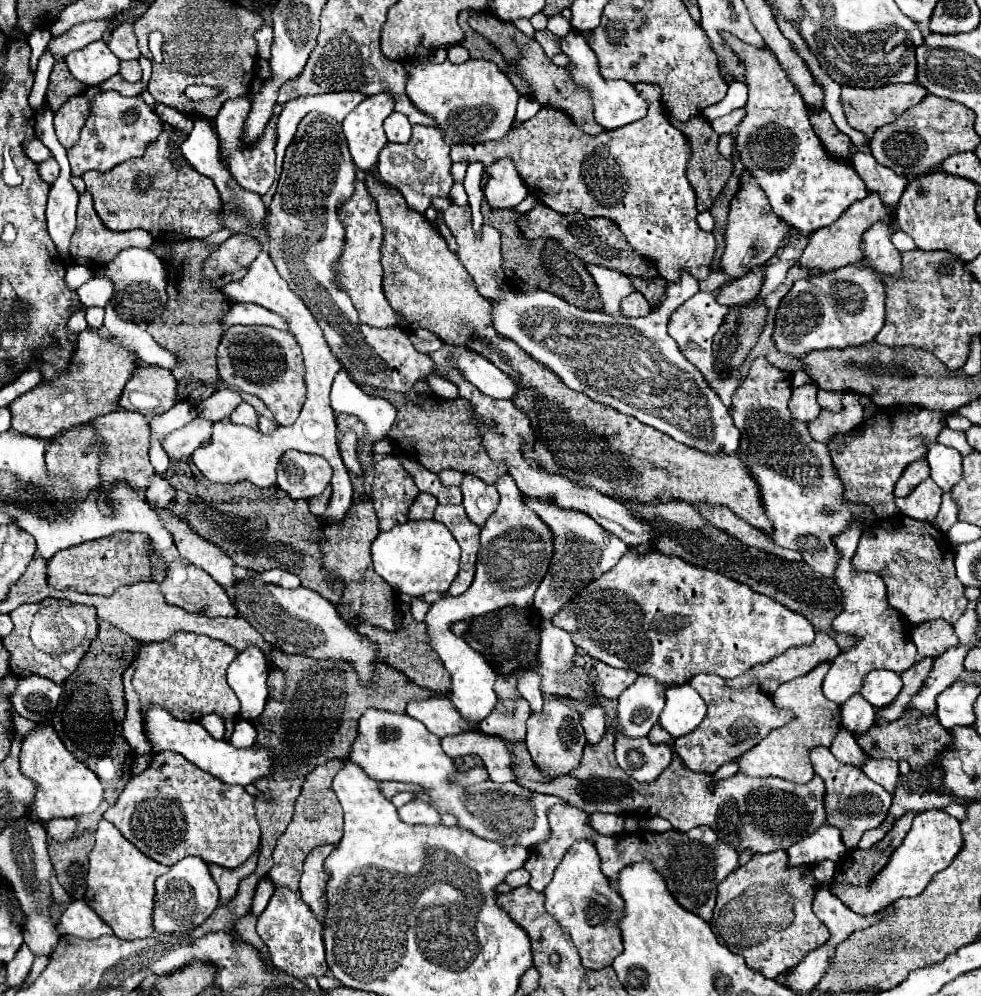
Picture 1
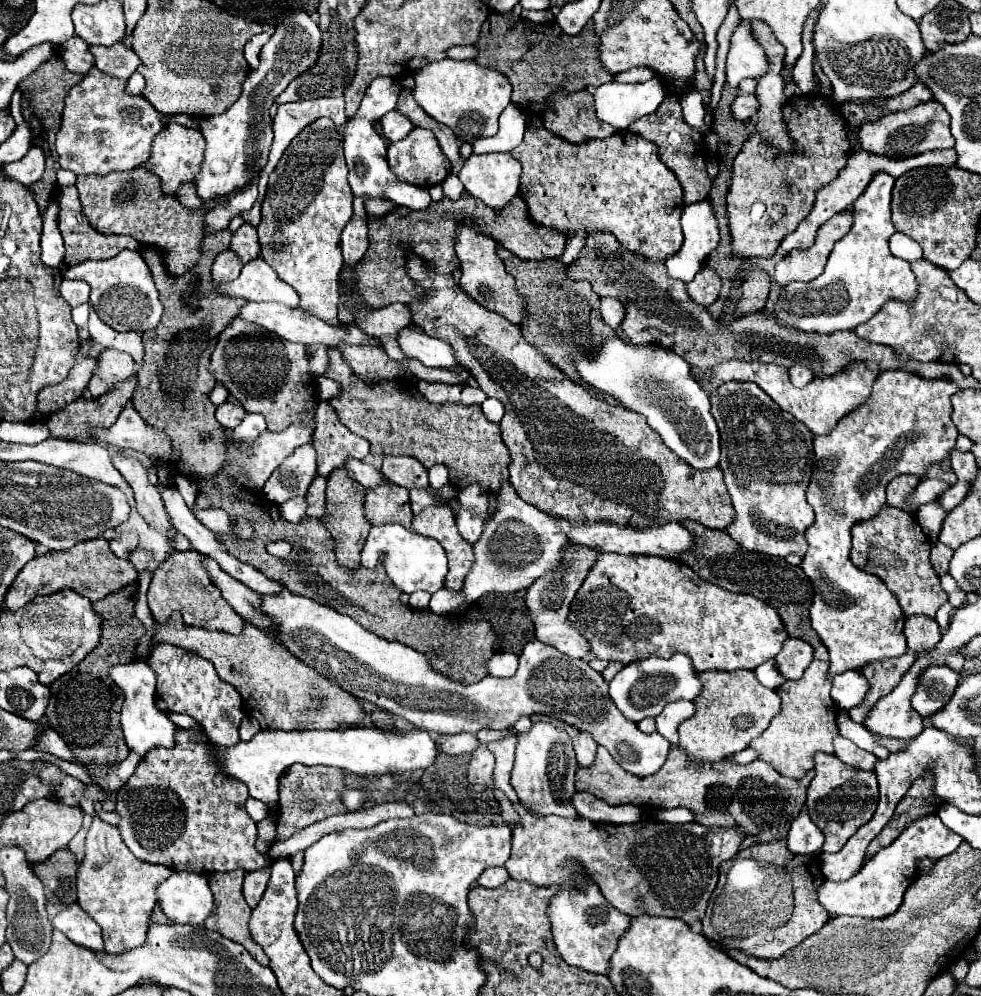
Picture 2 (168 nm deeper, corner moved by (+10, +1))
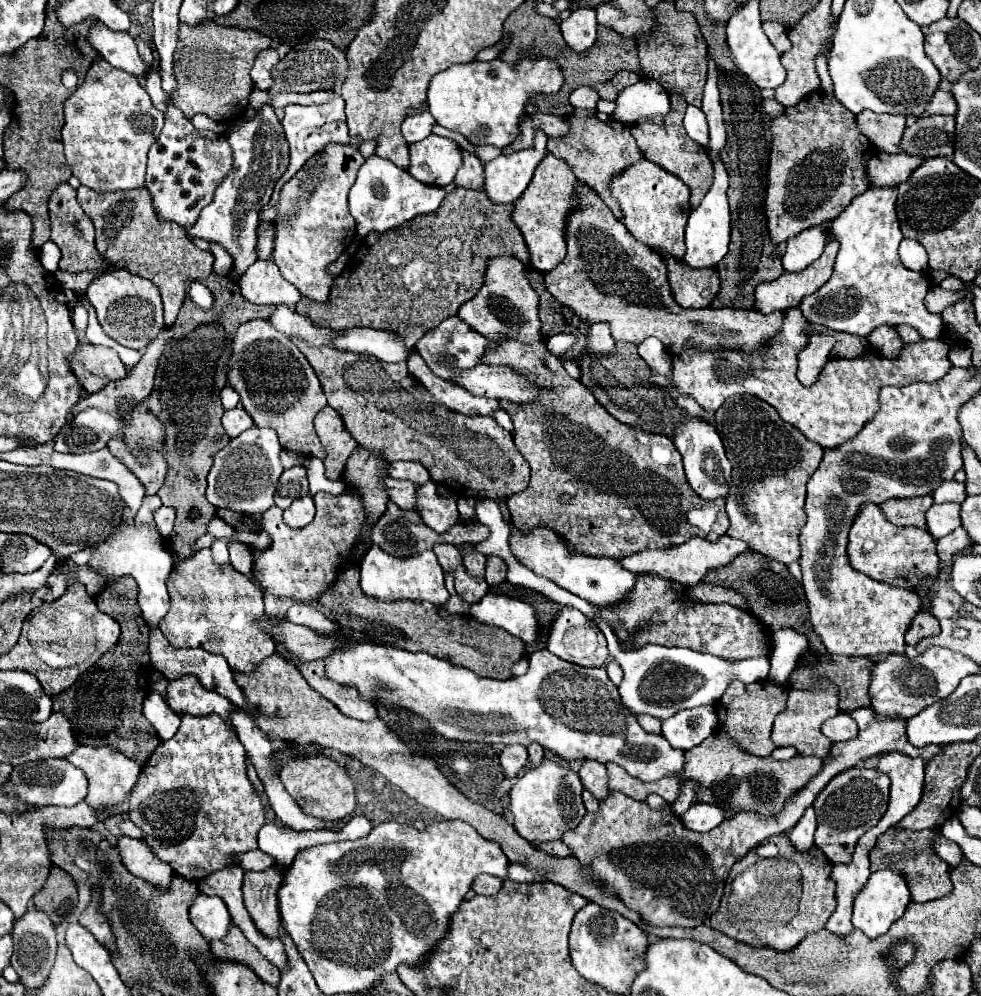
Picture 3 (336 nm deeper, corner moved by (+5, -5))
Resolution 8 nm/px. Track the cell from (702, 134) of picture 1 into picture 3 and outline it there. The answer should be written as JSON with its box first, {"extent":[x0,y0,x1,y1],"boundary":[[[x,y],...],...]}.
{"extent":[632,96,712,208],"boundary":[[[670,96],[670,112],[666,114],[666,118],[658,118],[658,120],[640,120],[638,124],[634,124],[632,136],[640,148],[640,152],[644,154],[646,160],[658,164],[660,168],[664,168],[666,172],[678,176],[688,188],[690,188],[690,206],[698,208],[698,204],[702,202],[706,190],[710,188],[710,180],[712,180],[712,162],[708,158],[708,152],[704,146],[696,144],[694,140],[688,138],[684,126],[682,126],[682,118],[686,112],[686,100],[682,96]]]}

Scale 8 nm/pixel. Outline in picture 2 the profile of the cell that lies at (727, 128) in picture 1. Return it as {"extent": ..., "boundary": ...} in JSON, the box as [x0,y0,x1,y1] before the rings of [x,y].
{"extent":[731,94,757,120],"boundary":[[[739,94],[737,100],[731,106],[733,118],[737,120],[749,120],[757,112],[757,96],[755,94]]]}

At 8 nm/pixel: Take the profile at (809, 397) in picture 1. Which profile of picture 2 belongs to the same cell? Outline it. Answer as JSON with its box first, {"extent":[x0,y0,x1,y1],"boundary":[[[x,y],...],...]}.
{"extent":[789,366,813,386],"boundary":[[[793,366],[789,368],[789,376],[795,386],[807,386],[813,380],[813,370],[809,366]]]}

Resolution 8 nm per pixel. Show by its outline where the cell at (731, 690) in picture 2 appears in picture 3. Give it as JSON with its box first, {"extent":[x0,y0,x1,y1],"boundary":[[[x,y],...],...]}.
{"extent":[716,680,788,756],"boundary":[[[732,680],[720,702],[716,704],[716,716],[730,740],[734,740],[744,752],[752,756],[770,756],[772,750],[776,748],[770,740],[772,724],[776,714],[786,708],[788,692],[782,686],[776,686],[768,680],[760,680],[756,684],[744,684],[740,680]]]}

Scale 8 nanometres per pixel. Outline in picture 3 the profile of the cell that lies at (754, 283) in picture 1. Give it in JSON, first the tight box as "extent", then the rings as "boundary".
{"extent":[660,252,720,308],"boundary":[[[660,252],[670,266],[670,286],[674,292],[674,300],[682,304],[682,308],[706,308],[712,304],[714,296],[720,292],[720,276],[716,268],[686,268],[680,260],[666,256]]]}

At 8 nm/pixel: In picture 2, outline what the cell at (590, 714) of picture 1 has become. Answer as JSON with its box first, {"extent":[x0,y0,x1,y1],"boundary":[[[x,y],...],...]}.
{"extent":[573,732,597,766],"boundary":[[[577,732],[575,738],[573,738],[573,748],[575,748],[575,754],[577,754],[577,762],[579,766],[593,766],[593,760],[595,760],[595,750],[597,750],[597,744],[595,740],[587,734],[587,732]]]}

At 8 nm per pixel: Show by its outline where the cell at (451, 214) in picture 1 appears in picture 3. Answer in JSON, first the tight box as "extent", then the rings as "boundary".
{"extent":[458,256,540,342],"boundary":[[[496,256],[488,260],[484,274],[484,284],[472,300],[460,306],[458,316],[470,324],[478,334],[486,338],[510,336],[520,342],[540,340],[540,320],[538,320],[538,294],[526,280],[526,266],[512,256]]]}

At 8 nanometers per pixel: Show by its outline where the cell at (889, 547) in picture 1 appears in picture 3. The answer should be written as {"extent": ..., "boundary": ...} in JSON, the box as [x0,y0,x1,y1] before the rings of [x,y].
{"extent":[848,504,940,610],"boundary":[[[864,504],[858,518],[854,520],[854,524],[850,528],[848,556],[850,556],[850,564],[858,572],[862,572],[878,582],[916,592],[922,598],[922,610],[930,610],[928,596],[932,592],[932,586],[930,588],[922,586],[922,580],[932,578],[932,584],[940,582],[940,570],[938,570],[938,554],[936,554],[934,538],[926,530],[894,526],[884,516],[880,506]]]}

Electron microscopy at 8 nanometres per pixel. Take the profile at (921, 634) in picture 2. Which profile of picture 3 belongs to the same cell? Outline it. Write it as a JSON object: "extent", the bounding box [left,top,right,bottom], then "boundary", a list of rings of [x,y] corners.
{"extent":[906,612,940,646],"boundary":[[[918,612],[910,624],[910,630],[906,632],[906,644],[916,646],[922,638],[938,636],[938,632],[940,632],[938,620],[930,612]]]}

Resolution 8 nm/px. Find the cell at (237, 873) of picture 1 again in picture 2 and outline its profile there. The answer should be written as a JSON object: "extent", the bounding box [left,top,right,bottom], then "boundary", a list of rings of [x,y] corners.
{"extent":[205,870,269,966],"boundary":[[[233,870],[233,872],[225,872],[225,874],[211,874],[209,876],[209,884],[211,884],[211,890],[215,894],[215,908],[213,908],[213,914],[205,920],[205,928],[207,930],[213,930],[213,932],[219,932],[221,936],[241,944],[259,964],[263,966],[269,966],[269,958],[267,954],[263,952],[263,948],[251,938],[249,934],[249,928],[247,928],[247,922],[249,922],[249,916],[251,916],[251,908],[247,906],[245,898],[243,898],[243,876],[245,872],[243,870]]]}

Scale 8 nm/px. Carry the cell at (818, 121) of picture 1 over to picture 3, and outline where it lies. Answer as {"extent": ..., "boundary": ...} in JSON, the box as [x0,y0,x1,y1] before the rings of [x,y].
{"extent":[766,90,876,246],"boundary":[[[820,90],[808,94],[800,100],[800,104],[786,108],[782,116],[774,118],[770,124],[772,130],[772,150],[768,158],[768,172],[766,172],[766,222],[768,222],[768,234],[774,246],[790,240],[792,236],[800,234],[802,230],[824,224],[834,220],[852,200],[854,196],[860,196],[868,188],[866,180],[866,160],[876,154],[874,144],[862,132],[856,128],[856,116],[842,108],[834,96],[828,96]]]}

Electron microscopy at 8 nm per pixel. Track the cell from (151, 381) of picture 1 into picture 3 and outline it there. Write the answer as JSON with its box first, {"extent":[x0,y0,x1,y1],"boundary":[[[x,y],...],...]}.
{"extent":[70,344,128,394],"boundary":[[[82,344],[70,358],[70,364],[88,394],[100,392],[108,382],[120,380],[128,374],[126,366],[122,360],[118,360],[118,354],[114,350],[92,344]]]}

